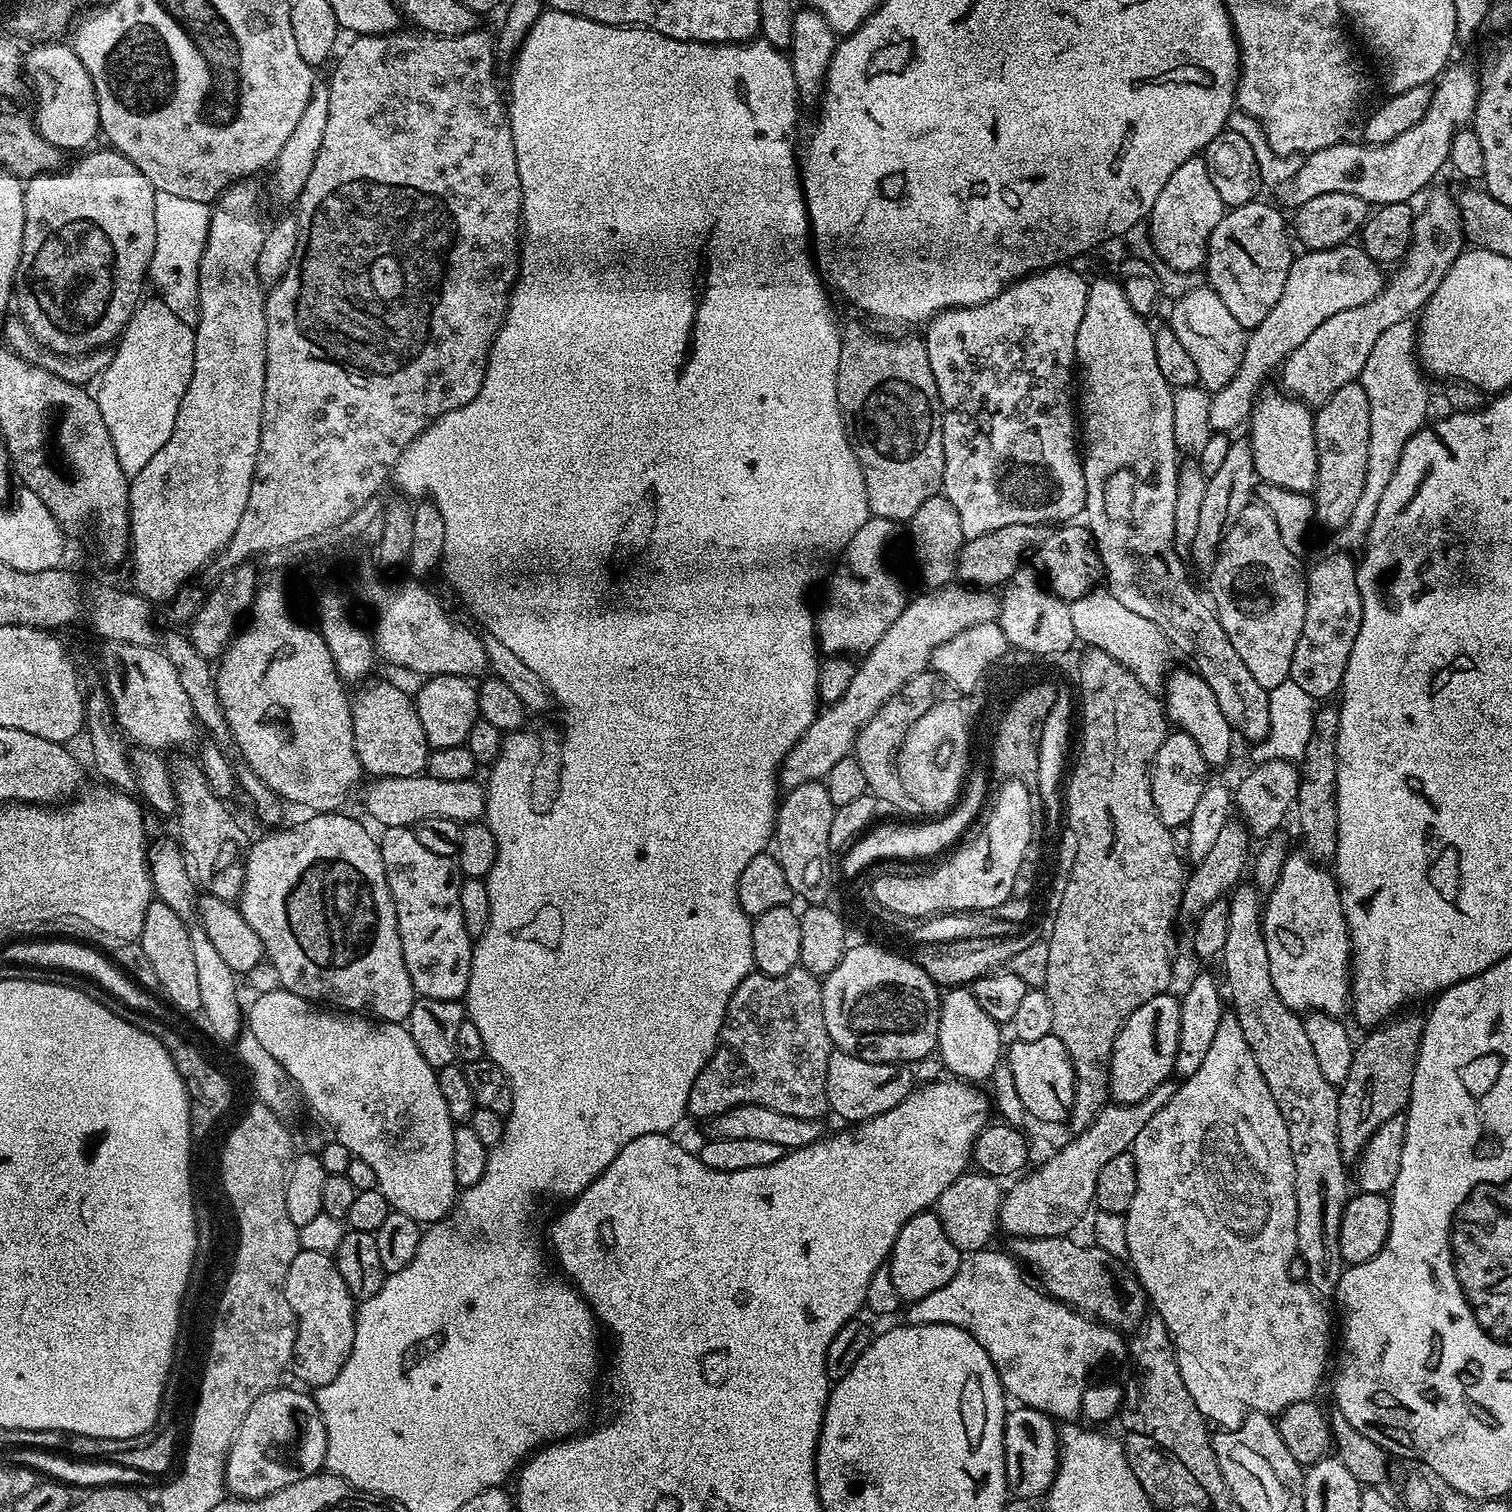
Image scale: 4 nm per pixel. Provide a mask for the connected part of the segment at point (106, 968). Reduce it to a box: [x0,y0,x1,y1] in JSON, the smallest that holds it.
[3,938,170,1018]

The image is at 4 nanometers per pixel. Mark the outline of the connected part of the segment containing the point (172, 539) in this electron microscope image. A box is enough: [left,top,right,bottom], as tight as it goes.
[128,178,266,602]

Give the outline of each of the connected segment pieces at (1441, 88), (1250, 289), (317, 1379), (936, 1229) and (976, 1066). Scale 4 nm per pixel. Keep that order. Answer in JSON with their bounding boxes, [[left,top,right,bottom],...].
[[1284,63,1478,209],[1205,200,1294,330],[284,1250,357,1390],[886,1210,962,1302],[936,987,1002,1082]]

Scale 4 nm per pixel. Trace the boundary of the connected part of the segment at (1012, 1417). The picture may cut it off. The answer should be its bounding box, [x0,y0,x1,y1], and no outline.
[1004,1406,1060,1501]

